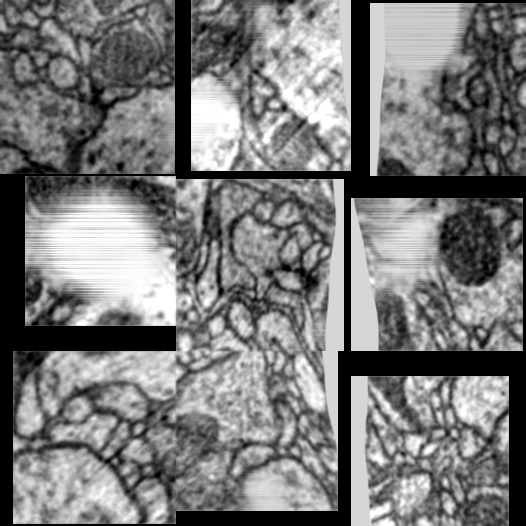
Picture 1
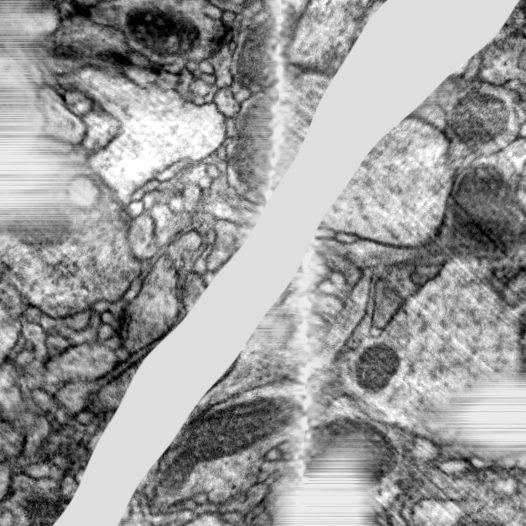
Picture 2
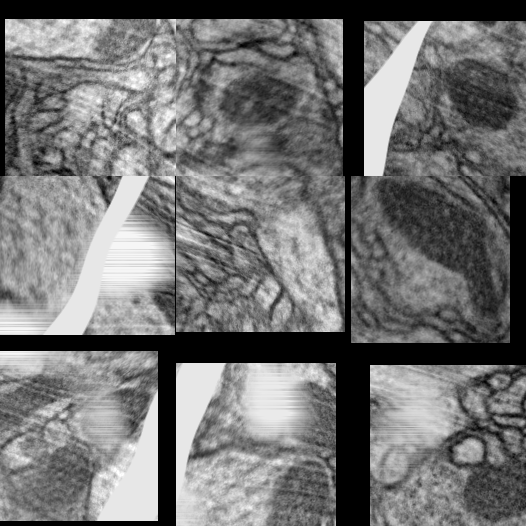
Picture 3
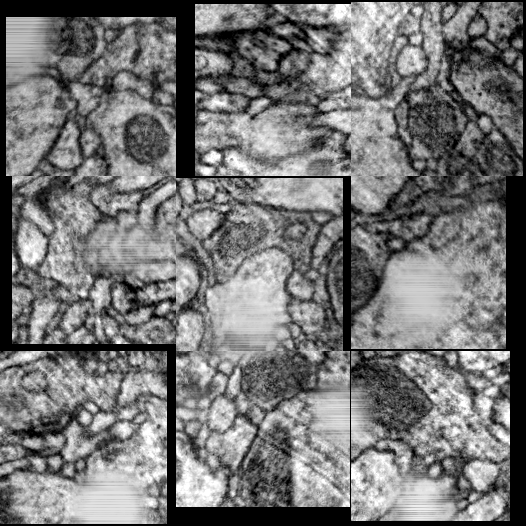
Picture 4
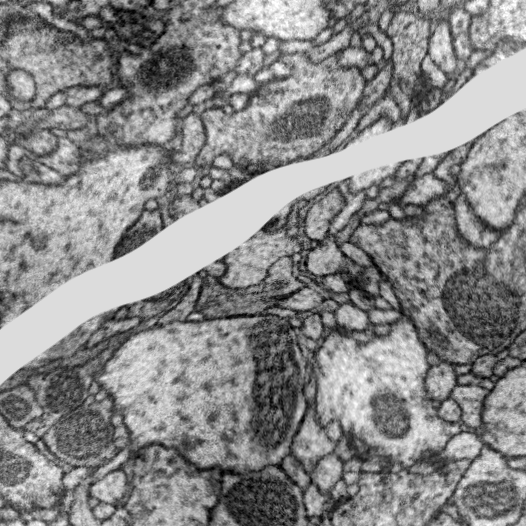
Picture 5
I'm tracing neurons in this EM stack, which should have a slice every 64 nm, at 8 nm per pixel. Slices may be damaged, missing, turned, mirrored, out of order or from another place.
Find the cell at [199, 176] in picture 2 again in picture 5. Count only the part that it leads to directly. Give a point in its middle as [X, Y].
[312, 328]

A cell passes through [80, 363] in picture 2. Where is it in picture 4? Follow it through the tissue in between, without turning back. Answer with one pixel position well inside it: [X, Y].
[492, 504]

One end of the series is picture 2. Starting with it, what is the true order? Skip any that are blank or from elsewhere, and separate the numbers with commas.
2, 3, 1, 5, 4

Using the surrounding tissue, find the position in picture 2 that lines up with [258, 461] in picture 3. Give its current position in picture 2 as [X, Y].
[298, 82]

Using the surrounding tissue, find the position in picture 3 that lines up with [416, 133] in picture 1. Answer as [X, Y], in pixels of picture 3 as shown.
[124, 305]

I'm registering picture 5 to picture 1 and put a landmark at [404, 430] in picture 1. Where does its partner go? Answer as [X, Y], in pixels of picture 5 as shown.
[360, 74]

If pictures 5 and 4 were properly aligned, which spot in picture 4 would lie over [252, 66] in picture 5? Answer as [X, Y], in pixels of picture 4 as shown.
[71, 449]

